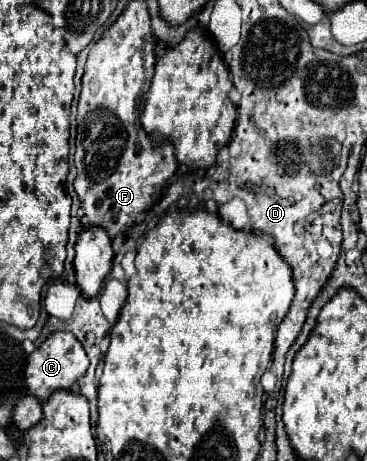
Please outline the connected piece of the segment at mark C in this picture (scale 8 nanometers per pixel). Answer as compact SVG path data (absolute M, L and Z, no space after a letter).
M53 332L31 356L25 368L25 382L29 392L45 402L57 390L71 390L73 384L87 372L89 358L81 342L71 332Z

